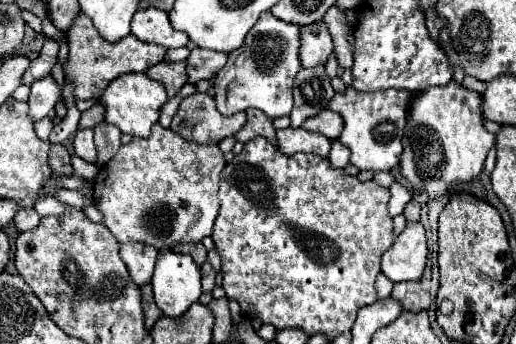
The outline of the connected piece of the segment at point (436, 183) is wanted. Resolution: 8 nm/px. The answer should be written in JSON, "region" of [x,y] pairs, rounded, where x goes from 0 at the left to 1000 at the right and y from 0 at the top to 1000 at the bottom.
{"region":[[[872,235],[860,253],[833,253],[798,288],[783,381],[783,439],[775,497],[802,561],[826,555],[829,573],[857,573],[884,532],[907,532],[930,509],[942,445],[957,422],[957,392],[938,375],[930,328],[930,270]]]}

